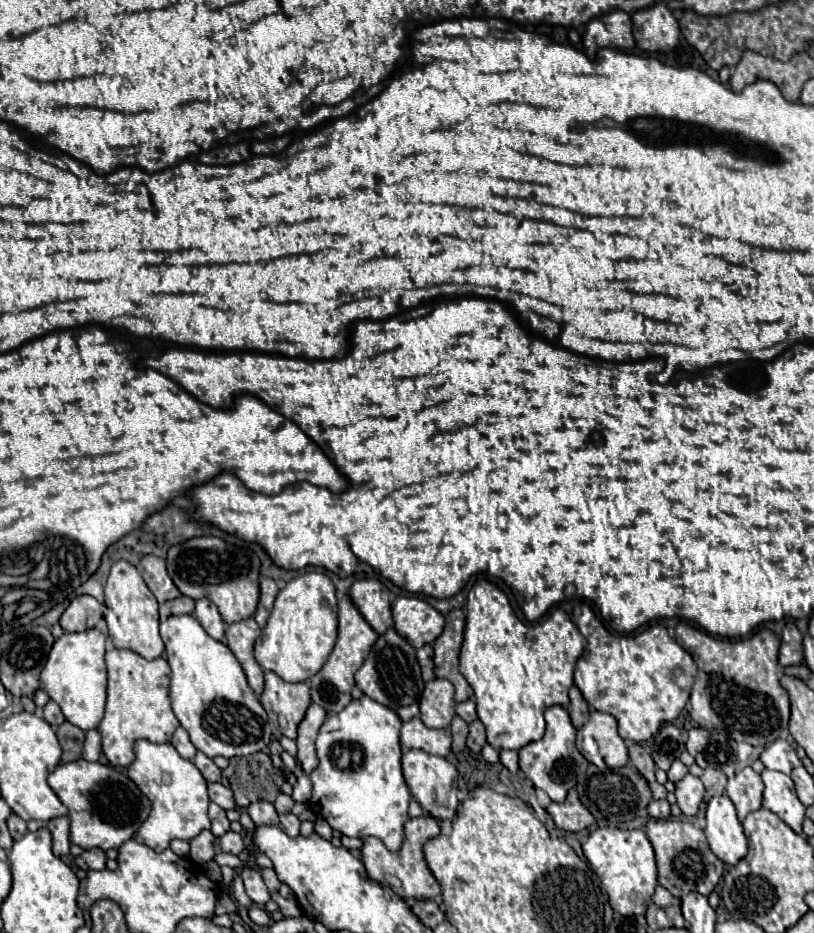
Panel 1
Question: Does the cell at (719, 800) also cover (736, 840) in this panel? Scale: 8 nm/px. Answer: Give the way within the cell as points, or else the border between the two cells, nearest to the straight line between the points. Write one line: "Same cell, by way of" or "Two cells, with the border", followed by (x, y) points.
Same cell, by way of (724, 802), (731, 819), (737, 839)

